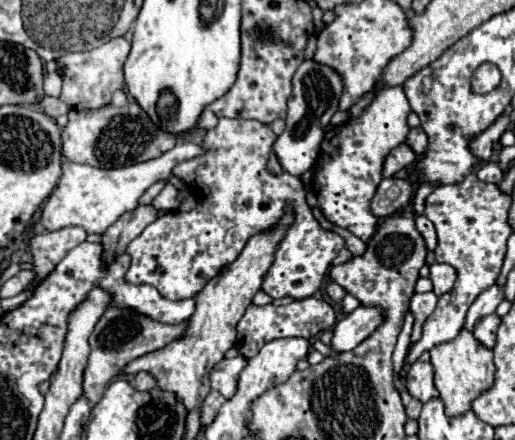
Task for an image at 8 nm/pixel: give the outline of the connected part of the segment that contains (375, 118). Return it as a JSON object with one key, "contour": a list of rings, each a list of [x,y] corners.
{"contour":[[[402,86],[384,88],[358,118],[350,118],[346,124],[332,128],[324,136],[322,154],[326,158],[314,174],[312,192],[316,194],[318,206],[328,222],[346,228],[364,242],[370,240],[378,226],[378,218],[370,212],[370,200],[382,180],[382,162],[392,148],[406,140],[410,130],[406,118],[410,112]]]}

